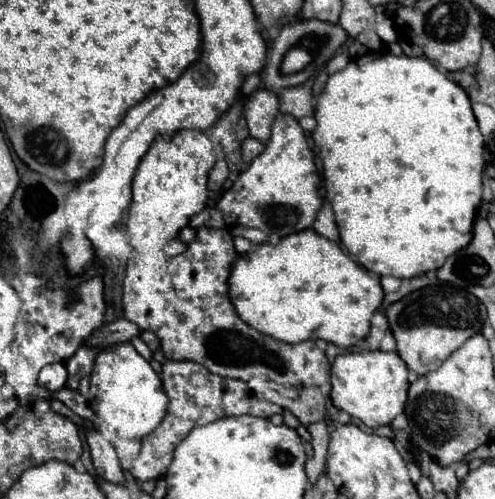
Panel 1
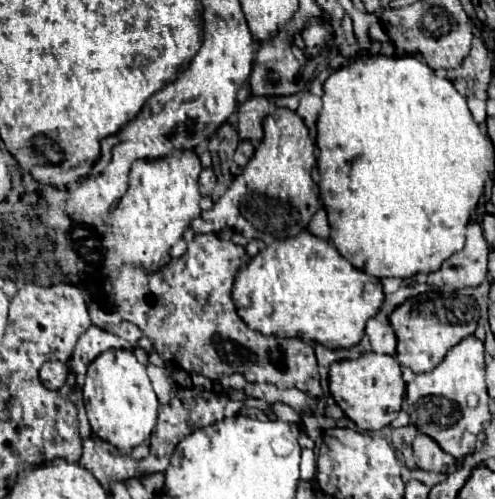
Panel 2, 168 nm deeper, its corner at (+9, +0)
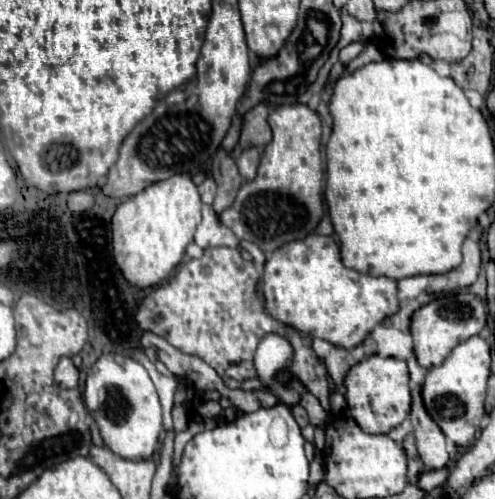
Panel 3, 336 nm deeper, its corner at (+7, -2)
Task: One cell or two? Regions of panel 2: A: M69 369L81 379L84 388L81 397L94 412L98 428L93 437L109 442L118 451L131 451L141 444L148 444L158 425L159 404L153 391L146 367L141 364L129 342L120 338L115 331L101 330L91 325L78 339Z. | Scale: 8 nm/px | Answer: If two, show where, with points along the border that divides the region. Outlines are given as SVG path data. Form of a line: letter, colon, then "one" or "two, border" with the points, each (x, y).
A: two, border (132, 350), (112, 348), (104, 351), (87, 367), (86, 372), (80, 378)

